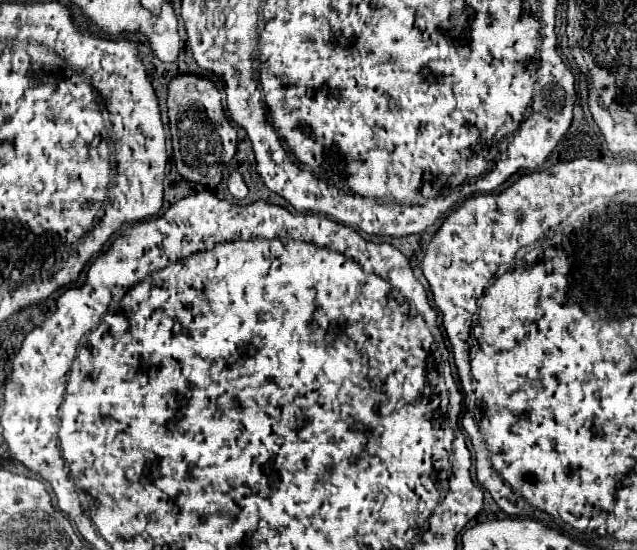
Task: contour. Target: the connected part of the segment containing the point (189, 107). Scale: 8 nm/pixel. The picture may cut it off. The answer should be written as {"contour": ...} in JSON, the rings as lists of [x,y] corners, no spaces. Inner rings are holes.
{"contour":[[[180,73],[168,83],[168,117],[178,173],[192,183],[218,185],[226,179],[228,165],[236,153],[236,129],[222,109],[222,97],[214,81],[196,73]]]}

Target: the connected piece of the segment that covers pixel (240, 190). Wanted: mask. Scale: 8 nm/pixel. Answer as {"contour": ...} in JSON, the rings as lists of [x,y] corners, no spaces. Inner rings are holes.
{"contour":[[[232,171],[232,173],[228,175],[226,183],[228,183],[228,189],[230,189],[230,193],[232,193],[236,199],[244,199],[244,197],[246,197],[246,193],[248,193],[248,189],[246,189],[246,183],[242,181],[242,177],[240,177],[236,171]]]}

